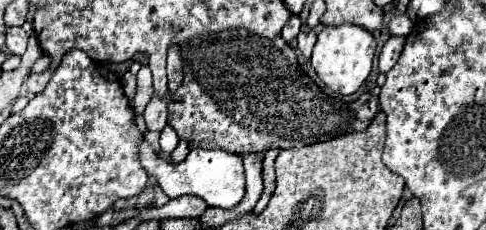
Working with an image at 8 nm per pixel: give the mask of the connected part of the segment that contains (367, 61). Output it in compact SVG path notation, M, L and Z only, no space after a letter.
M331 26L323 28L319 32L317 44L313 48L311 64L319 78L337 94L353 94L361 88L361 84L367 80L371 66L373 66L373 56L375 56L377 42L373 34L367 30L361 30L361 26Z

